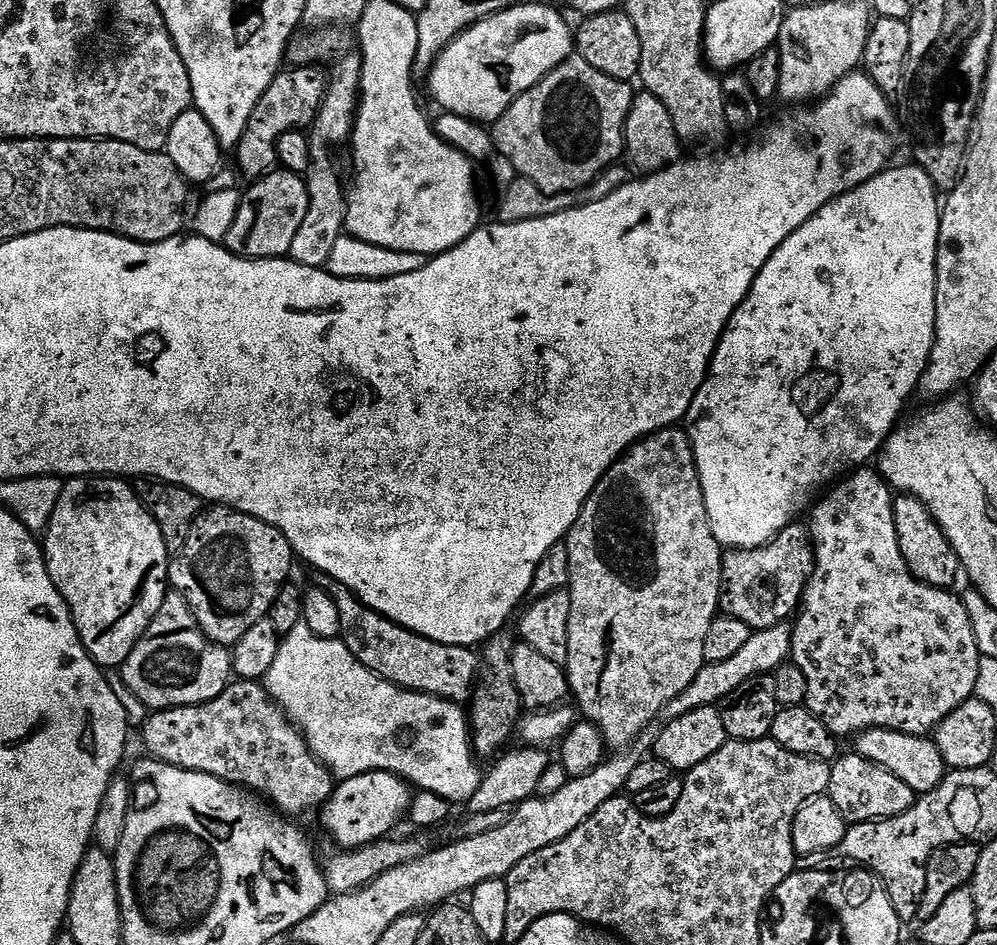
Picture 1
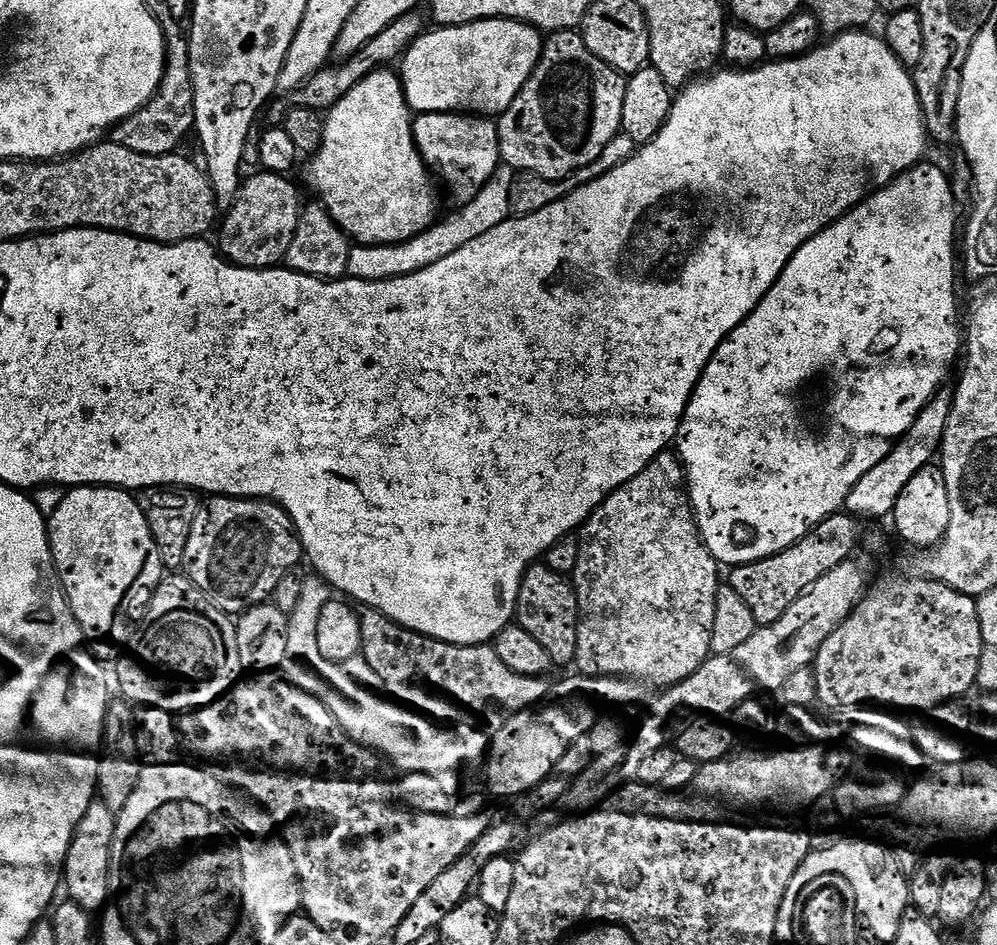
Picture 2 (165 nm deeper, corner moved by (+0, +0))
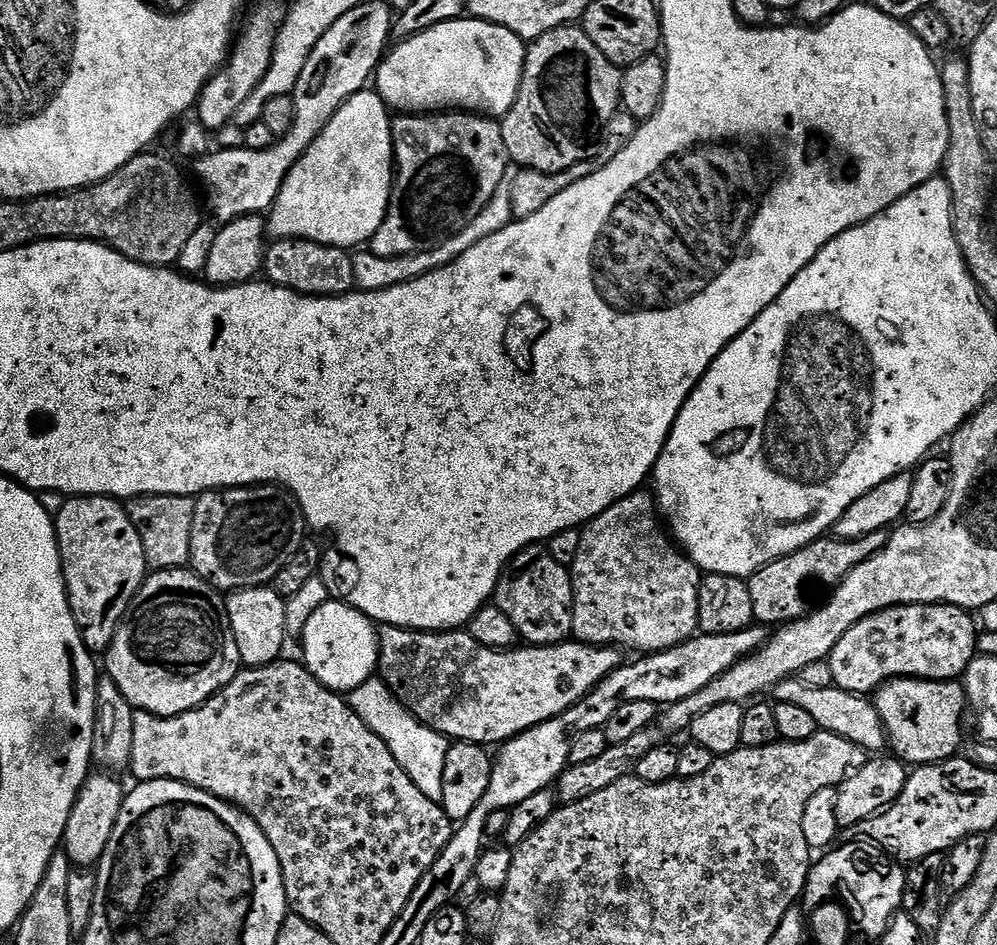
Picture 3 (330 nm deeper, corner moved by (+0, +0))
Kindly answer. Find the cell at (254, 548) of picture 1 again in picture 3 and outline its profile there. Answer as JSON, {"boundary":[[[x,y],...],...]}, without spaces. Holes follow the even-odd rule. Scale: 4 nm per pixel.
{"boundary":[[[257,484],[251,488],[230,488],[203,493],[196,500],[194,530],[190,534],[191,571],[207,584],[227,594],[239,588],[263,588],[286,566],[286,562],[306,542],[304,512],[296,497],[283,486]]]}

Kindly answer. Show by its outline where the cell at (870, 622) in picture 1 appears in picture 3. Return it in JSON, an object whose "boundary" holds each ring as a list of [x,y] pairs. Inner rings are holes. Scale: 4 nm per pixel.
{"boundary":[[[899,604],[896,608],[887,608],[881,612],[870,614],[866,618],[862,618],[854,626],[850,626],[850,630],[846,630],[846,634],[842,634],[842,638],[838,638],[838,646],[834,646],[834,650],[828,656],[828,665],[832,671],[832,683],[837,688],[846,690],[847,692],[855,692],[857,694],[872,694],[876,689],[888,680],[955,680],[959,681],[963,677],[964,672],[970,666],[970,662],[978,655],[978,631],[976,632],[976,624],[971,620],[969,613],[965,609],[954,606],[953,604]]]}

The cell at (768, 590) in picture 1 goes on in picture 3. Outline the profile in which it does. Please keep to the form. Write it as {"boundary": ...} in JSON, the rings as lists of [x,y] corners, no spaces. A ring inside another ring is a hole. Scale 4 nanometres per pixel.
{"boundary":[[[874,530],[874,534],[853,540],[821,538],[799,548],[797,552],[772,560],[765,568],[759,568],[747,577],[750,599],[754,601],[755,623],[760,626],[783,626],[805,619],[814,606],[819,605],[843,582],[854,566],[862,566],[862,562],[881,552],[888,538],[889,533],[885,530]]]}

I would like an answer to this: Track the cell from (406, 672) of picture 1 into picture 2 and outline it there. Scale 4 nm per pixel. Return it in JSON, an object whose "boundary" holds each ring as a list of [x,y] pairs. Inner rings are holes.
{"boundary":[[[361,605],[356,616],[360,620],[362,642],[361,657],[377,675],[377,679],[397,701],[414,709],[436,722],[444,724],[471,724],[484,730],[501,728],[511,716],[529,711],[541,703],[550,692],[550,684],[543,676],[514,674],[502,658],[498,658],[493,645],[476,645],[474,647],[458,646],[430,639],[416,632],[403,628],[386,618],[378,611]]]}

